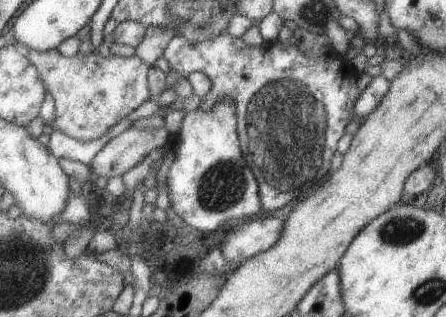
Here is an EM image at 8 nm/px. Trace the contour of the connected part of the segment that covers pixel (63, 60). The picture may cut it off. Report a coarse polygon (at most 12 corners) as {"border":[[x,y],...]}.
{"border":[[17,48],[53,97],[52,130],[104,135],[151,98],[135,54]]}

